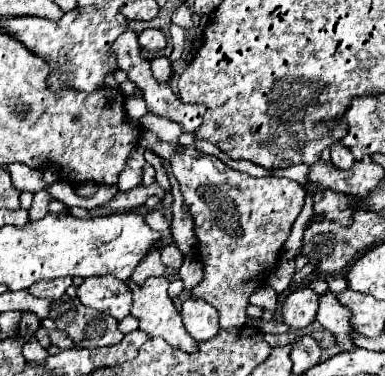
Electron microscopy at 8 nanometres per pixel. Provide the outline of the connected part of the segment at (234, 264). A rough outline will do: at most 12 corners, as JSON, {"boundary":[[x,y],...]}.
{"boundary":[[181,125],[143,129],[179,147],[169,163],[195,221],[219,327],[247,321],[277,267],[305,189],[191,157]]}

